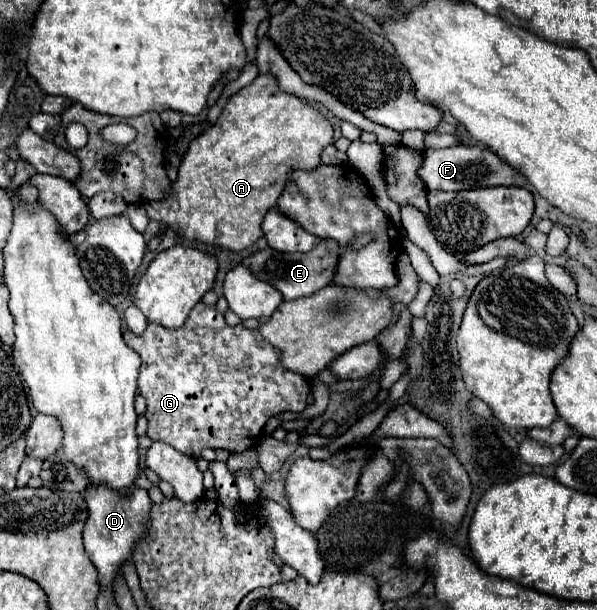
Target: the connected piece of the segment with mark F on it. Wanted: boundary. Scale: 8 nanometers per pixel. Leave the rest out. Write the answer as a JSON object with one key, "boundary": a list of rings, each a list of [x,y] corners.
{"boundary":[[[455,145],[445,149],[427,149],[423,165],[419,169],[419,177],[425,181],[429,191],[465,191],[465,189],[479,189],[479,187],[493,187],[493,185],[515,185],[517,175],[521,171],[511,167],[491,149],[469,147],[469,145]]]}

